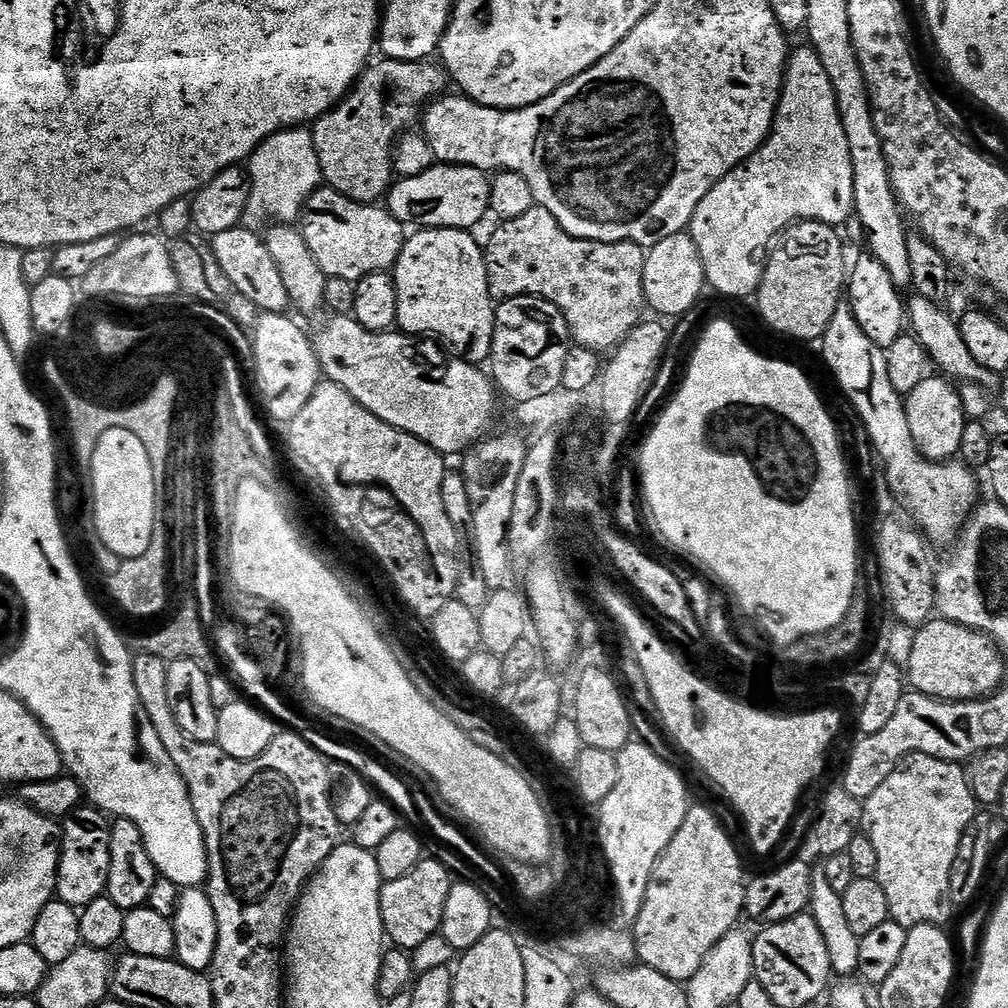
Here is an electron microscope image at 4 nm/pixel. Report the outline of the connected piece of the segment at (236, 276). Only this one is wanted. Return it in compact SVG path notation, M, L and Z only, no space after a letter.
M247 226L222 230L222 234L211 237L210 243L214 250L214 258L218 258L218 266L222 266L226 278L230 278L233 289L240 292L254 306L258 306L261 313L289 311L292 299L286 292L286 285L282 282L282 273L278 270L270 250L266 250L261 233L251 232Z

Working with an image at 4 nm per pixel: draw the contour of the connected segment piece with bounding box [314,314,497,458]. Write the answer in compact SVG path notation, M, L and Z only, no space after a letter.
M351 315L327 317L329 320L314 332L316 357L320 359L320 369L329 381L346 390L370 414L382 418L390 426L426 442L434 451L451 458L455 452L467 453L473 445L480 443L493 431L492 419L496 416L496 396L494 384L487 375L480 373L475 364L463 358L455 358L445 368L432 369L416 357L412 349L413 337L399 330L371 332Z

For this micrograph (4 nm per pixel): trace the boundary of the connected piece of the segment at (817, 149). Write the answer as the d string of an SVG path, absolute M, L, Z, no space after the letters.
M810 46L803 47L793 47L789 51L788 67L784 69L784 88L780 91L780 101L776 107L776 118L772 121L772 132L768 139L760 145L760 148L753 156L746 158L746 162L742 162L734 170L730 170L730 174L726 174L726 178L722 178L717 182L710 190L710 194L706 194L706 198L702 198L702 202L698 202L698 210L694 210L690 235L694 246L698 246L698 254L702 258L707 287L711 291L713 288L720 296L729 296L732 300L744 300L747 296L748 299L755 297L764 277L764 265L766 263L765 253L762 254L760 251L764 247L767 249L777 237L787 232L792 225L798 224L802 220L817 220L823 224L841 226L840 224L846 223L848 219L851 221L854 216L856 207L854 202L854 166L850 162L850 145L846 143L846 130L842 126L838 114L838 102L834 94L834 86L830 86L830 77L826 75L826 70L822 67L822 58L818 58L818 54Z

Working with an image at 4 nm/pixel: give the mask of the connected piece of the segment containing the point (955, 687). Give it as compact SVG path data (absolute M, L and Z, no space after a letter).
M933 618L915 629L914 646L906 666L906 680L915 691L935 700L978 700L987 698L1005 683L1005 653L984 632L953 620Z

